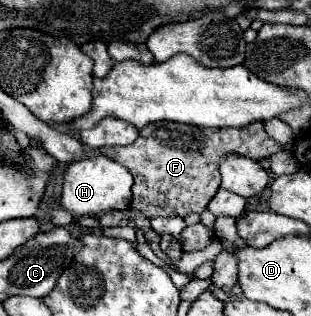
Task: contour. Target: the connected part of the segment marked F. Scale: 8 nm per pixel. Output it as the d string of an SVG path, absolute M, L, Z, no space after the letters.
M160 121L160 123L150 123L148 127L144 127L136 143L128 147L104 147L100 151L102 155L106 155L108 159L114 159L116 163L124 165L132 173L134 177L132 203L130 203L132 211L138 211L146 219L152 219L152 217L182 217L184 219L190 213L202 213L206 205L210 203L210 199L216 195L220 187L218 165L220 165L222 155L232 153L232 155L254 159L254 161L262 161L282 149L286 147L266 135L262 121L250 123L246 127L222 127L222 129L200 129L200 127L184 125L184 123Z

